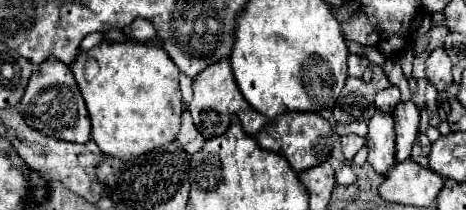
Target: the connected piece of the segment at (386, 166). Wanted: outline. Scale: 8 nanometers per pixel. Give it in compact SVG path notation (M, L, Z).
M380 111L372 117L372 121L368 123L368 163L374 167L376 173L386 175L396 159L396 141L394 141L394 121L392 115L382 115Z

